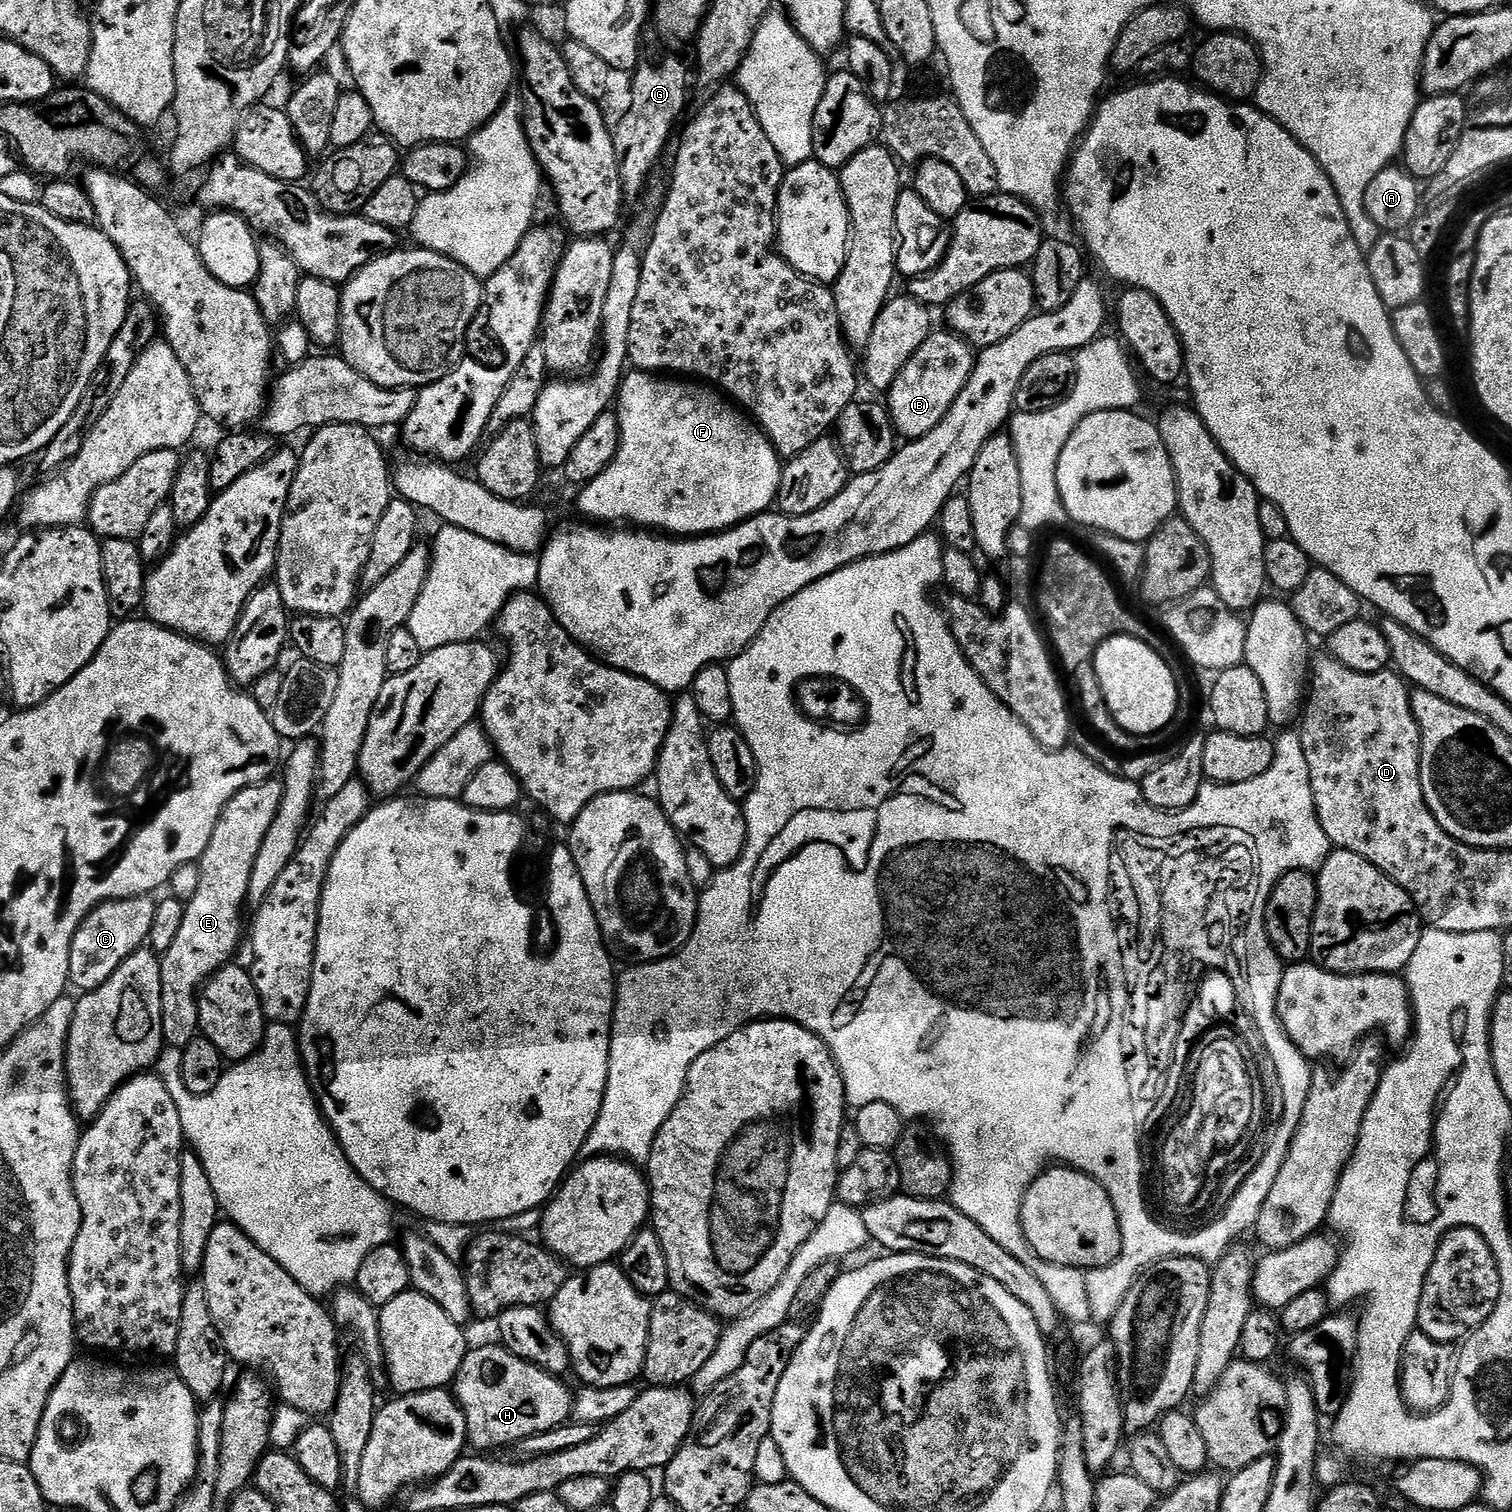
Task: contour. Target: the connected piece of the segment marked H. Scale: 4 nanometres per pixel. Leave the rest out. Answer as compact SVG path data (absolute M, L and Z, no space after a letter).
M499 1343L484 1344L481 1348L473 1347L464 1356L462 1366L454 1381L456 1400L466 1414L468 1444L476 1450L500 1450L503 1444L515 1446L522 1438L533 1436L536 1432L545 1432L565 1423L572 1415L573 1389L564 1385L559 1376L551 1376L538 1366L510 1354Z

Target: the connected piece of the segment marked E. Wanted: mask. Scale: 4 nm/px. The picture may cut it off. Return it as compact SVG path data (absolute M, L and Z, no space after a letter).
M280 778L263 780L261 784L252 784L246 790L234 794L228 805L222 810L220 821L214 826L214 834L206 846L204 855L198 865L201 878L198 890L188 903L184 905L184 917L178 934L174 937L171 951L160 956L160 973L162 974L162 1034L165 1045L169 1048L183 1050L191 1040L195 1040L200 1027L200 1001L198 993L208 979L225 964L233 963L236 947L240 944L240 935L245 935L244 908L248 904L250 890L250 870L254 866L254 858L258 858L258 850L262 850L262 841L266 839L266 830L274 823L274 818L282 806L282 790L284 781Z

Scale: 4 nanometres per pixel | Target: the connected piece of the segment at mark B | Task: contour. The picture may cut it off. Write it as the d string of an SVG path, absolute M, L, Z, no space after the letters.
M934 330L929 334L926 342L918 346L914 358L910 358L898 378L894 378L892 387L886 393L886 407L892 416L896 435L905 441L917 440L930 434L930 430L934 430L934 426L946 418L958 394L962 394L976 364L972 345L951 330L943 331Z

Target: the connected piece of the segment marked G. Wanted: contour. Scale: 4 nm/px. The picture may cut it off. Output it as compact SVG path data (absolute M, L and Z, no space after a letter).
M668 56L661 64L641 63L632 78L632 97L628 100L628 109L625 110L624 117L614 124L612 132L616 157L620 163L620 181L629 201L636 200L643 194L644 187L648 184L648 175L659 166L676 123L677 128L681 123L680 114L684 110L686 100L684 83L688 80L688 68L682 61Z

